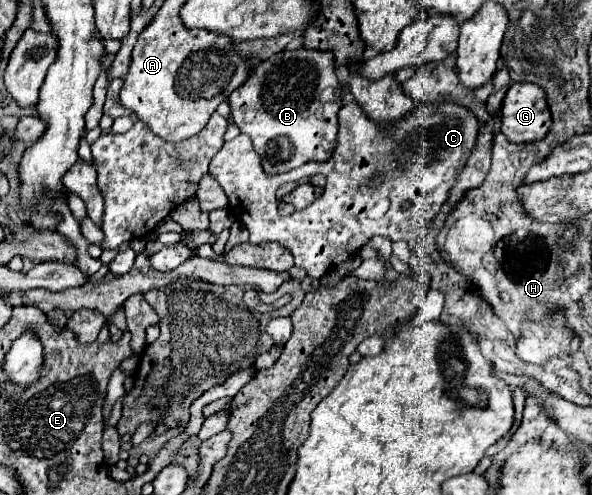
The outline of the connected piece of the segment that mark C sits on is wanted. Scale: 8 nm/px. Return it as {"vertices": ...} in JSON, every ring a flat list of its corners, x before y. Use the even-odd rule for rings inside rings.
{"vertices":[[354,100,340,108,338,122,340,132,336,150,332,158,322,164,308,162,296,170,270,178,262,172,258,154,254,152,250,138,246,134,238,134,234,140,224,142,222,150,210,162,210,174,218,180,218,184,226,192,234,216,242,222,242,226,246,226,250,234,250,244,260,242,282,244,294,256,296,266,308,270,308,276,312,278,322,278,328,270,350,260,372,236,386,236,390,240,410,242,414,238,420,238,422,232,426,234,432,226,432,220,440,214,442,204,448,200,448,192,456,184,462,168,466,166,468,156,476,148,480,126,476,114,470,112,468,108,452,102,428,102,428,100,418,102,408,116,390,124,386,134,384,128,374,120,370,120,360,108,360,104],[312,174,326,176,326,186,324,192,318,196,318,200,314,200,306,210,294,212,290,216,280,216,276,202,276,190,280,188,280,184,298,182,300,178,308,178]]}

